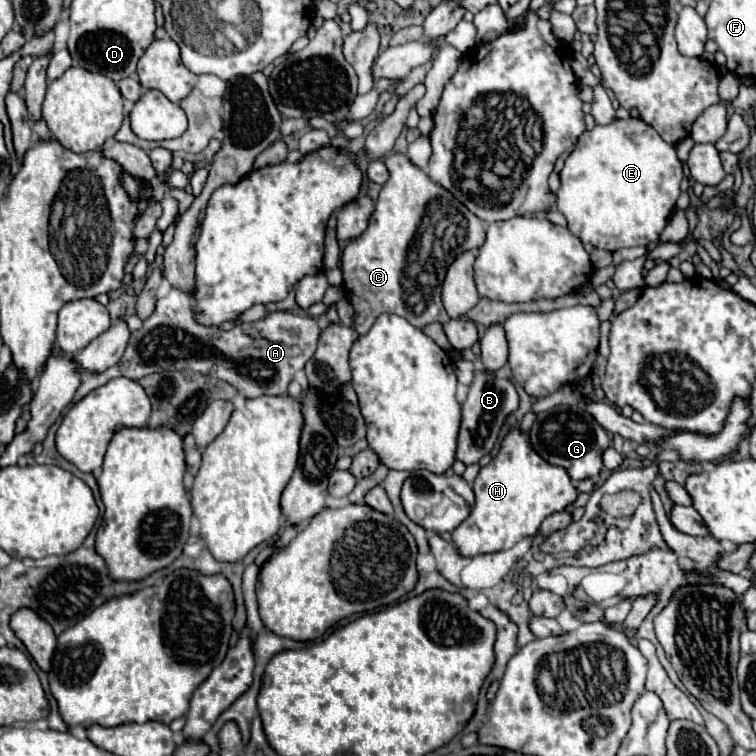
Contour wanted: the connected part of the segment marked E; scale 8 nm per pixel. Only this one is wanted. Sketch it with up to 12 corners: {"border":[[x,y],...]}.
{"border":[[641,118],[583,132],[557,210],[583,242],[645,246],[681,162]]}

